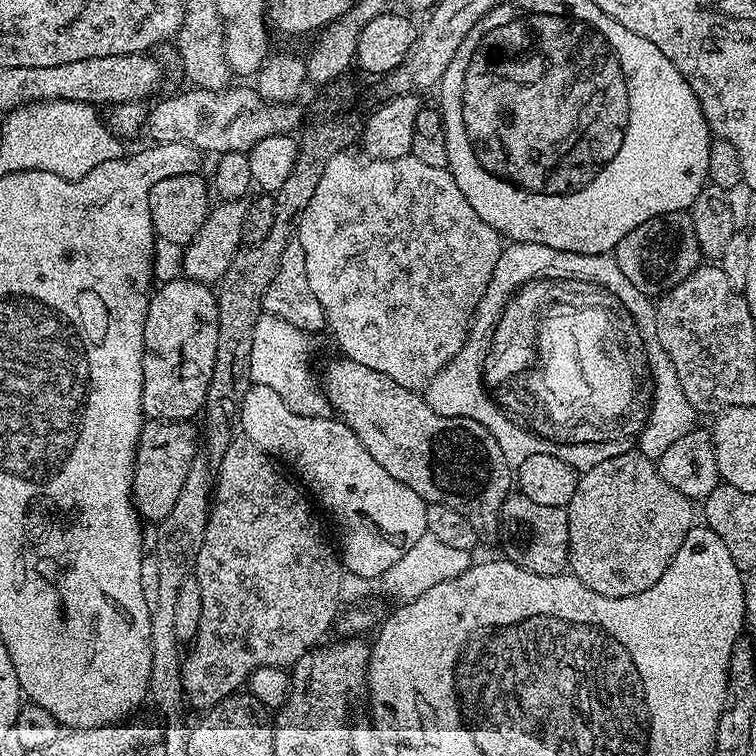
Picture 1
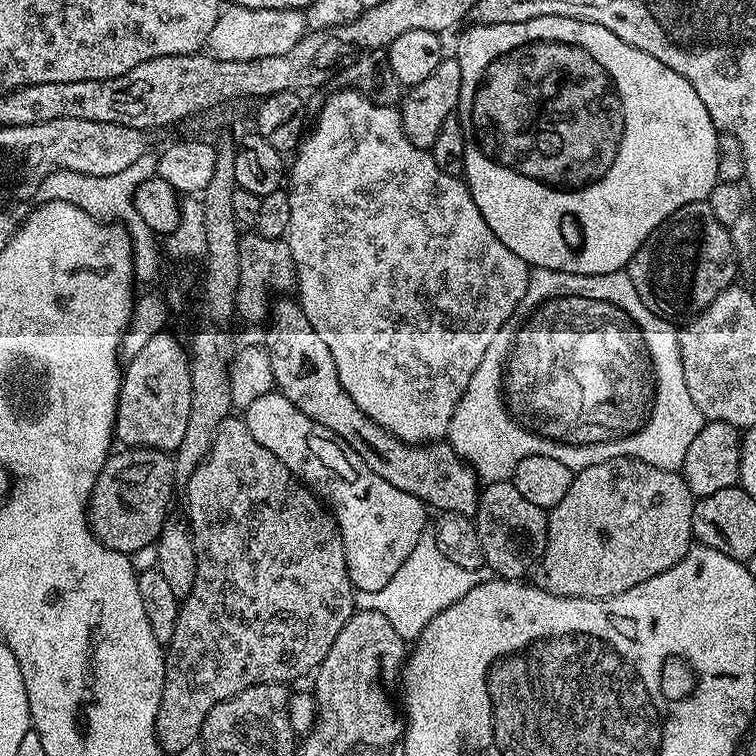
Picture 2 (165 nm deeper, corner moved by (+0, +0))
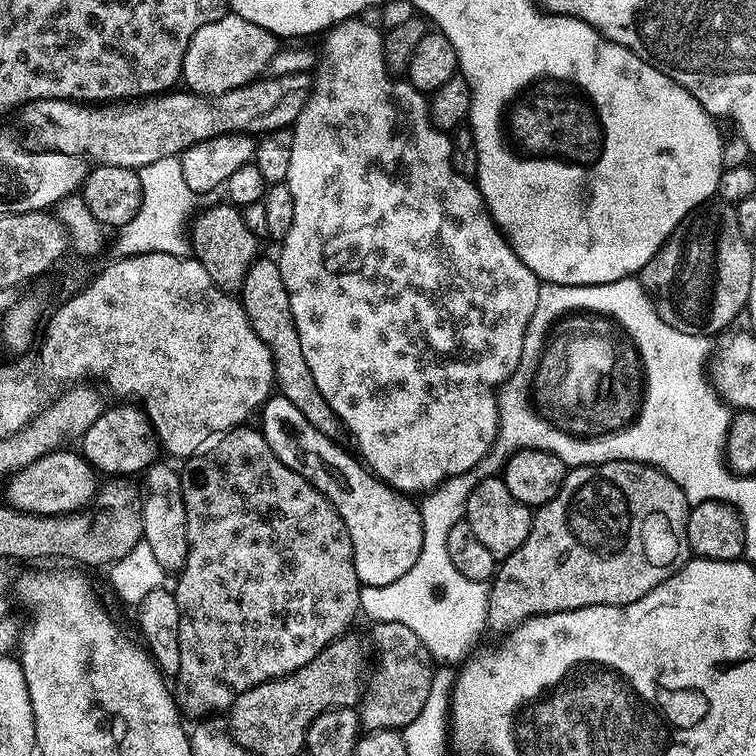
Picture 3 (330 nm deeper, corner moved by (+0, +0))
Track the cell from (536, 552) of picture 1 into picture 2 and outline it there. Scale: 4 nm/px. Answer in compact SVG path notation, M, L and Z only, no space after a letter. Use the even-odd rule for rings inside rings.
M511 479L494 480L483 485L480 502L476 507L475 514L476 529L478 539L482 541L482 554L485 565L493 568L497 577L506 580L523 581L528 571L535 569L539 565L548 541L548 512L543 508L534 506L534 502L529 502L520 491L518 486L514 486Z

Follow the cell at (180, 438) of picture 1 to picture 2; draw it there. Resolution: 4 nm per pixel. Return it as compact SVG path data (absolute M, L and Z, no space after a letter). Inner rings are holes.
M134 447L120 451L124 452L116 450L109 455L98 474L88 500L88 525L110 550L131 554L160 539L178 477L176 461L167 451Z

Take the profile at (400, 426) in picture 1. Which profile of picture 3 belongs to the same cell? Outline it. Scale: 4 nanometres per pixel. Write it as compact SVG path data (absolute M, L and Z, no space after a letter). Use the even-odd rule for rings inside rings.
M257 258L246 272L238 299L248 315L250 326L254 326L254 334L258 334L258 338L262 338L262 342L266 342L270 350L276 375L275 387L279 395L290 398L290 402L298 406L298 410L305 416L306 422L314 426L314 430L339 441L340 432L342 436L341 422L334 414L334 410L330 410L330 402L322 398L322 390L314 386L314 374L310 374L306 366L306 358L302 354L302 342L298 342L298 330L294 326L294 314L290 310L290 294L286 294L286 282L282 282L279 263L275 259Z

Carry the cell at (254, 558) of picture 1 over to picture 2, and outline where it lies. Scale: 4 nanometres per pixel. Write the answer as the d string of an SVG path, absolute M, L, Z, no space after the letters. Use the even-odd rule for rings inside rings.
M236 414L218 426L218 434L212 443L208 457L194 470L194 474L187 477L188 484L188 520L194 554L196 555L196 573L194 574L194 590L182 601L178 622L174 626L174 638L166 646L164 658L164 685L162 686L162 702L158 706L156 719L156 737L165 753L184 752L193 743L199 741L200 731L206 722L206 714L218 706L226 698L234 698L234 694L242 694L250 686L259 684L287 685L288 680L296 680L299 676L315 673L326 658L330 646L334 646L334 638L342 626L351 618L354 611L354 589L350 582L350 574L346 570L346 554L340 527L336 525L336 518L331 511L318 499L311 488L296 479L295 474L287 468L246 426L246 422Z

